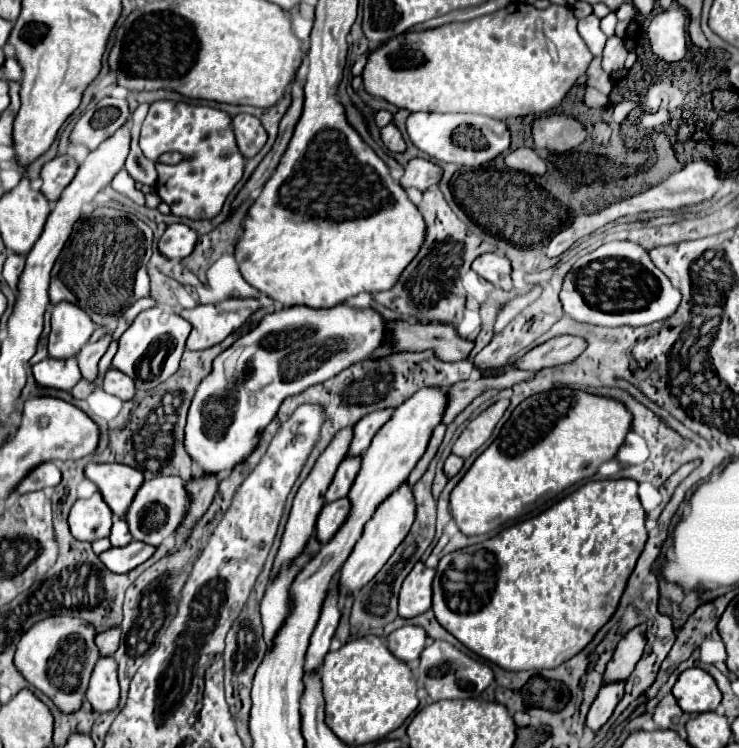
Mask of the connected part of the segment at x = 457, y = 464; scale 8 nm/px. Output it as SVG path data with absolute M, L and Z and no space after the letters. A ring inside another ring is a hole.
M450 454L450 456L446 458L446 462L444 462L444 474L446 474L448 478L456 476L456 474L460 472L462 464L464 464L464 460L462 460L460 456L454 456L454 454Z

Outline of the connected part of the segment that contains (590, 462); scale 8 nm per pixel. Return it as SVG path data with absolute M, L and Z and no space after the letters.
M554 388L542 394L534 394L518 404L502 426L500 436L474 460L464 478L450 494L450 508L458 528L472 534L488 534L510 518L520 516L522 508L532 504L540 496L556 496L568 486L590 478L598 472L602 462L616 456L630 432L630 410L616 398L596 396L572 388Z

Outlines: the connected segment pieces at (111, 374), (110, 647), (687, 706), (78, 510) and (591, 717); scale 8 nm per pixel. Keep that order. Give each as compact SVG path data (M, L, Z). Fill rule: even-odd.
M110 368L104 376L104 382L102 382L102 390L112 394L112 396L118 396L122 400L130 400L134 394L136 394L136 388L134 388L134 380L130 380L126 374L118 372L116 368Z
M108 628L96 636L96 646L102 656L112 656L120 642L120 628Z
M702 668L684 670L672 688L672 696L676 698L678 706L688 714L716 710L722 700L714 678Z
M96 492L86 500L76 500L68 514L68 526L76 540L94 542L110 536L112 512L102 496Z
M606 684L606 686L602 686L594 704L590 706L590 712L586 716L584 726L592 732L598 732L606 724L606 720L612 716L612 712L614 712L616 704L620 702L622 694L624 694L624 684Z

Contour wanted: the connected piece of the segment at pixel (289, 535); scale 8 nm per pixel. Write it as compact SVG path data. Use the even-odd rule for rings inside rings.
M344 428L344 430L340 430L340 432L334 436L332 444L322 452L322 456L318 458L318 462L314 464L310 476L308 476L308 478L302 482L302 486L298 488L296 498L294 498L294 504L292 504L290 518L288 518L286 528L284 528L284 534L282 534L282 544L280 544L278 554L276 554L276 558L274 558L272 578L274 578L284 566L292 564L298 556L304 554L304 548L306 548L310 536L314 534L318 512L320 512L322 506L324 506L324 494L326 494L328 486L330 486L330 480L332 480L332 476L334 476L338 464L344 460L344 454L346 454L346 450L348 450L348 446L350 446L350 440L352 440L352 428Z

